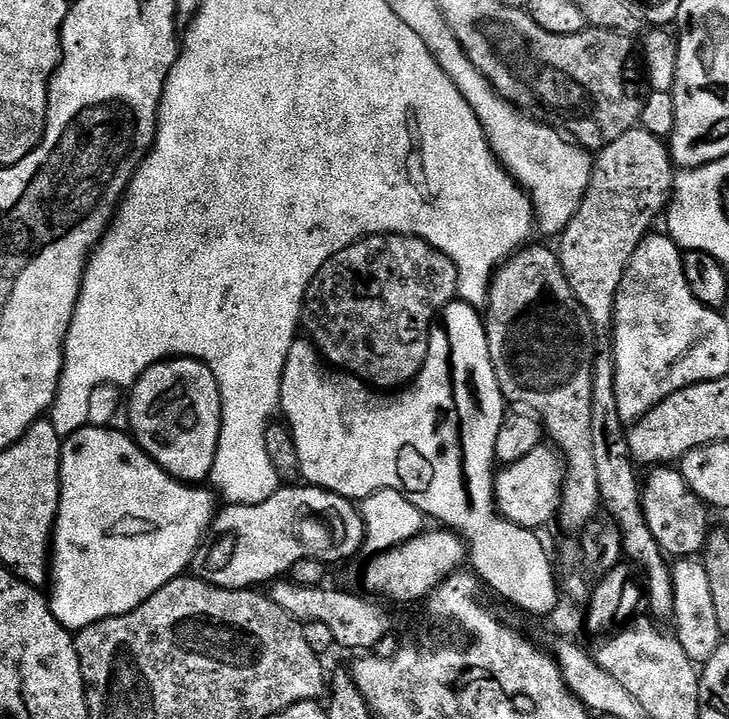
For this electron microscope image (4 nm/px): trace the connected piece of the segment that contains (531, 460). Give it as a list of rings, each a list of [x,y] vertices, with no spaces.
[[[552,446],[530,450],[526,458],[520,458],[518,462],[501,467],[494,480],[494,495],[500,515],[520,528],[540,530],[551,516],[553,519],[557,515],[562,493],[564,461]]]

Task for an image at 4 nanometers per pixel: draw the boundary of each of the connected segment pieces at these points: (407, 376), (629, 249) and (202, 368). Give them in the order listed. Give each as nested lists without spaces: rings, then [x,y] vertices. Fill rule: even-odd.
[[[381,234],[354,241],[318,270],[304,295],[303,331],[331,367],[356,376],[376,390],[411,385],[428,357],[428,336],[444,307],[458,296],[458,270],[434,246],[416,236]]]
[[[639,126],[622,134],[622,138],[614,138],[614,142],[600,149],[595,157],[590,186],[574,218],[558,237],[558,255],[562,270],[570,282],[570,290],[574,290],[574,298],[578,298],[582,310],[586,310],[590,322],[596,328],[597,337],[607,337],[614,327],[616,295],[622,286],[622,278],[634,258],[634,250],[638,250],[645,236],[653,231],[652,223],[665,215],[676,178],[669,145]]]
[[[173,358],[163,360],[140,375],[140,381],[130,389],[132,401],[127,401],[126,416],[132,423],[131,435],[159,468],[163,468],[169,476],[189,486],[200,486],[212,475],[214,458],[218,450],[220,423],[222,422],[222,402],[218,382],[214,374],[202,362]]]

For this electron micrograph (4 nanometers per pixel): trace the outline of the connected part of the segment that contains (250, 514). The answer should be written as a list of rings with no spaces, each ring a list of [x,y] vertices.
[[[281,486],[277,492],[270,498],[266,498],[266,502],[258,502],[257,504],[228,504],[221,507],[216,515],[212,518],[212,524],[204,534],[203,540],[200,541],[196,557],[192,560],[191,571],[199,580],[206,581],[207,584],[213,584],[219,588],[251,588],[255,589],[258,584],[271,585],[273,582],[279,581],[281,578],[287,577],[289,570],[298,562],[303,560],[316,560],[319,564],[335,566],[343,560],[348,560],[356,551],[365,547],[365,527],[364,520],[361,516],[361,509],[357,507],[353,501],[346,496],[339,496],[337,492],[328,492],[324,488],[315,486],[303,486],[304,488],[292,488],[296,486]]]

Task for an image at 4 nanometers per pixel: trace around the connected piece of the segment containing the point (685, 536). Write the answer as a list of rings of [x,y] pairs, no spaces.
[[[656,466],[642,484],[644,494],[644,513],[646,523],[654,533],[654,542],[669,558],[696,558],[703,553],[710,523],[708,524],[709,505],[699,500],[690,490],[686,478],[682,478],[679,467]]]

